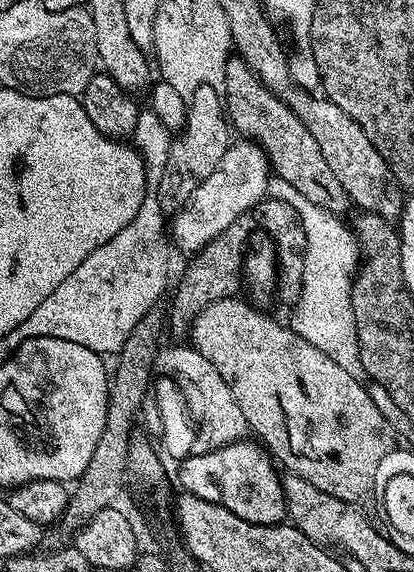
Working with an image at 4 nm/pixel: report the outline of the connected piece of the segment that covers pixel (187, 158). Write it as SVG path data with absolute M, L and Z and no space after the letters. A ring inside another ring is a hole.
M215 84L200 85L190 95L187 102L185 123L179 130L178 136L172 142L169 151L169 159L166 169L162 174L161 187L159 189L160 203L164 211L179 211L188 202L201 183L214 171L214 167L226 155L230 144L230 122L226 116L226 106L222 100L222 93Z

